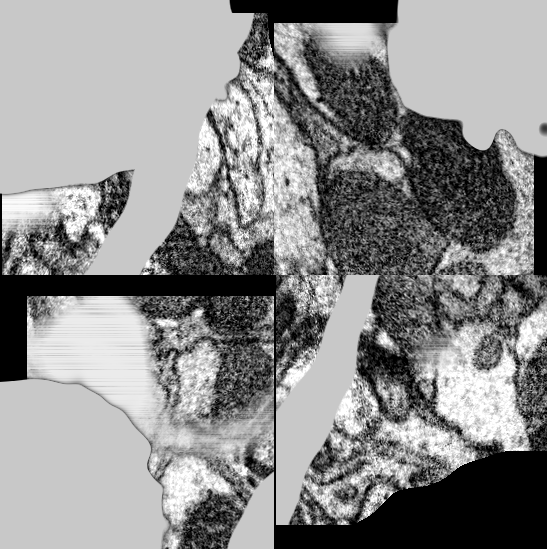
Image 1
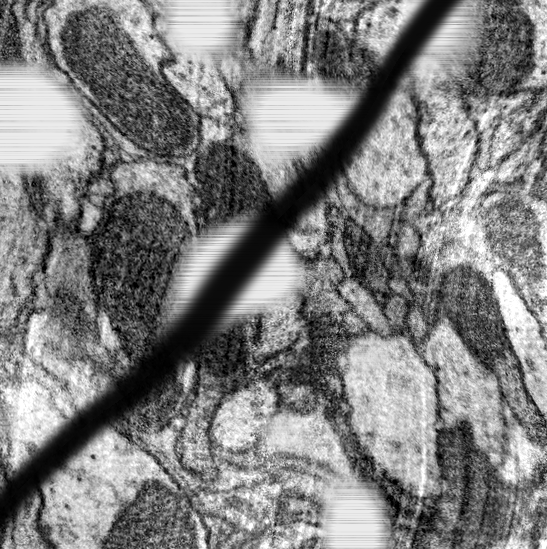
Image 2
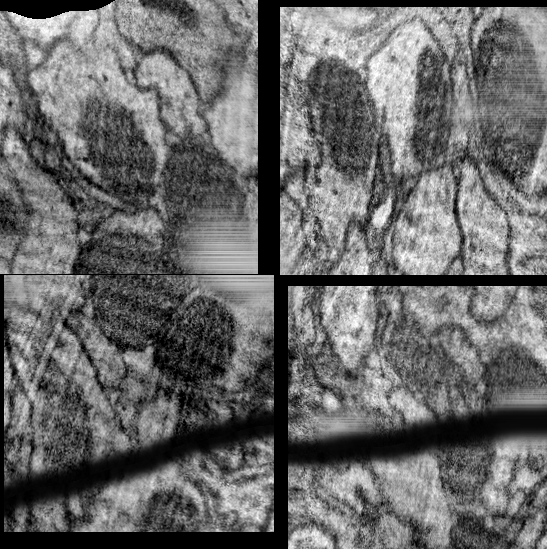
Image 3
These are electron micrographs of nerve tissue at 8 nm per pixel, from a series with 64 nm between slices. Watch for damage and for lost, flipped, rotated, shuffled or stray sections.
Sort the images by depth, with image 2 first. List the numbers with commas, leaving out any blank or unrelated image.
2, 1, 3

